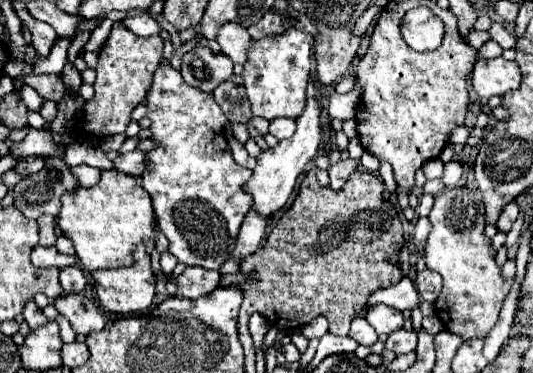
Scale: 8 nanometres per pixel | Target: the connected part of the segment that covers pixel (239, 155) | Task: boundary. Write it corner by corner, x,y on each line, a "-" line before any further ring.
234,137
228,138
227,141
235,161
242,167
253,170
257,164
257,159
249,156
244,145
238,142

